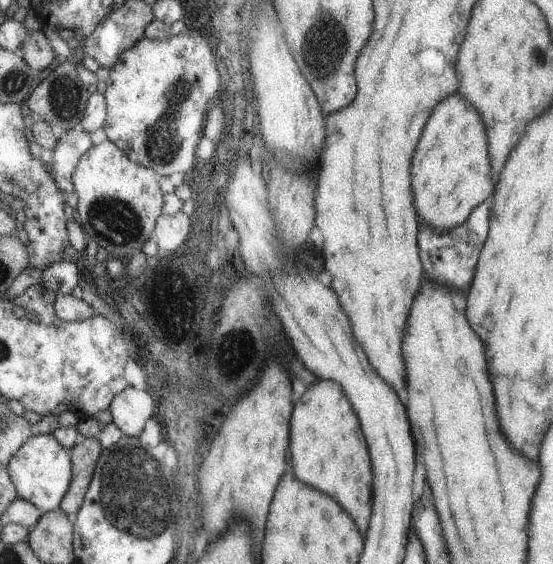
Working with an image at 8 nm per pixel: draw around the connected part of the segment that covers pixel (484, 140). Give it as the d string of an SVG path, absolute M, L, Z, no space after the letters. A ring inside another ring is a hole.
M460 95L438 105L438 113L430 117L430 125L422 133L422 145L414 153L414 205L418 205L422 222L434 229L452 229L462 224L474 207L488 204L492 198L489 135L481 114L474 109Z

